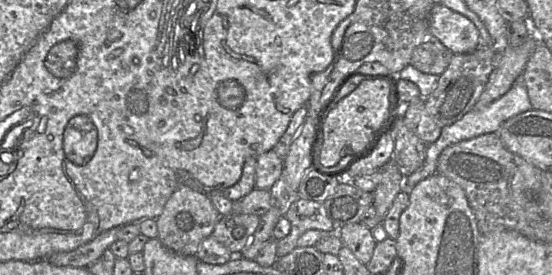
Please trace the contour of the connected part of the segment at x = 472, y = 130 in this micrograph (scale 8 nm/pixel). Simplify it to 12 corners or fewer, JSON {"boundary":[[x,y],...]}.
{"boundary":[[521,74],[503,96],[443,127],[404,188],[437,173],[448,146],[497,133],[533,108]]}

